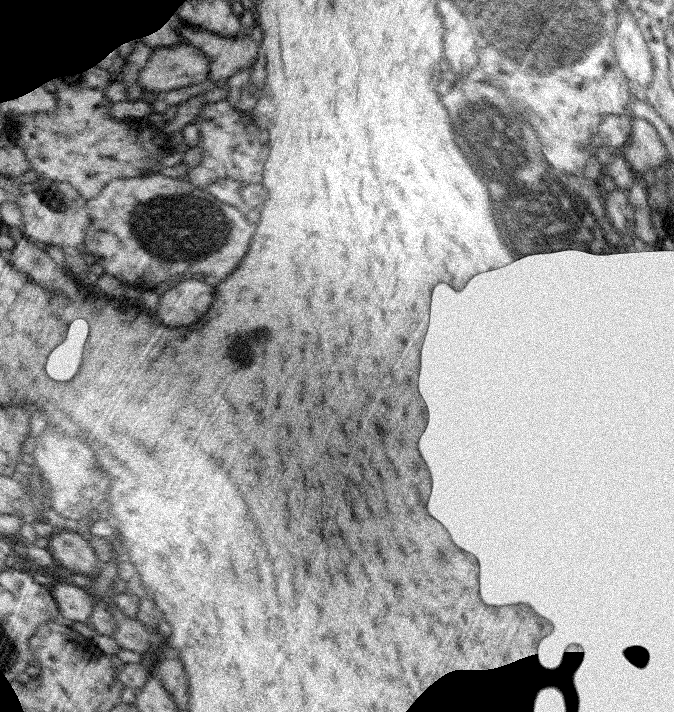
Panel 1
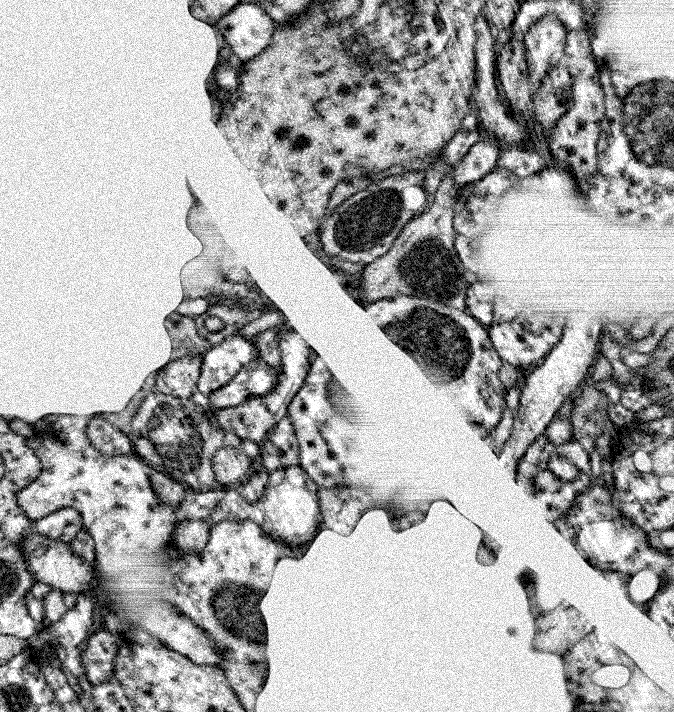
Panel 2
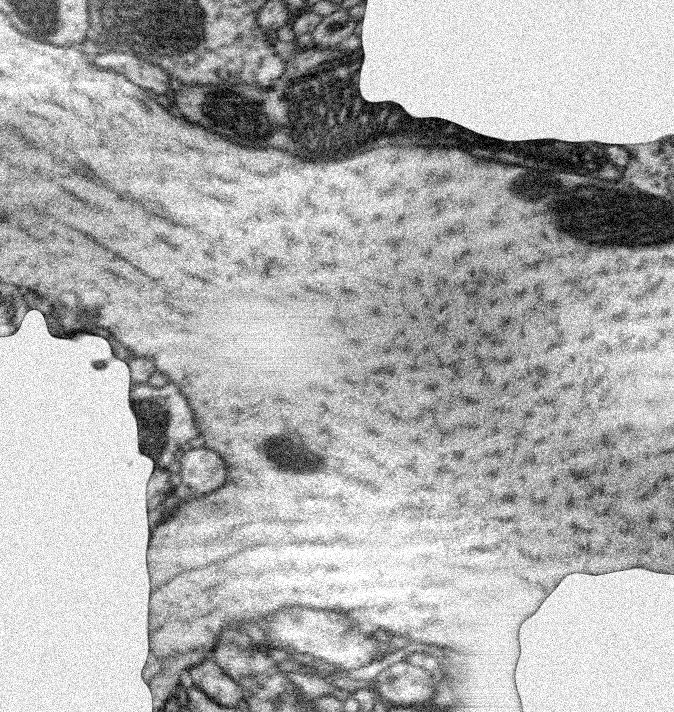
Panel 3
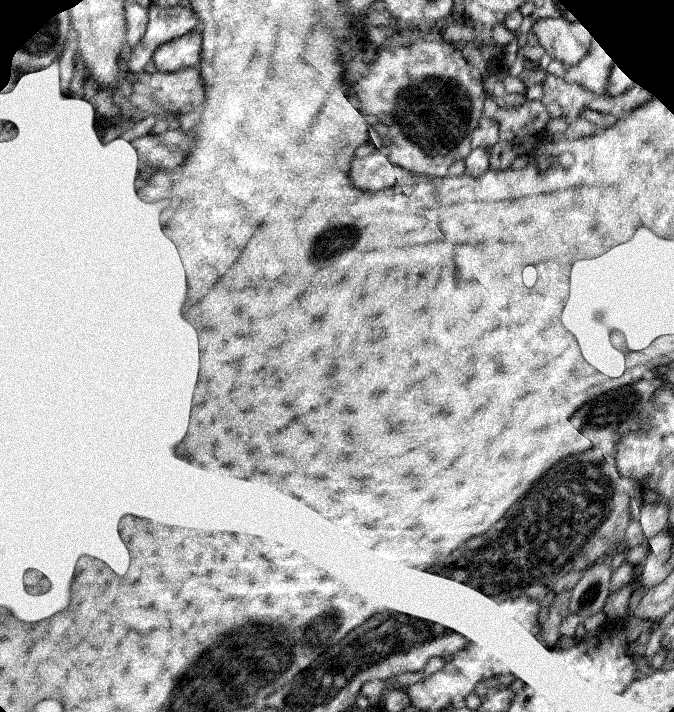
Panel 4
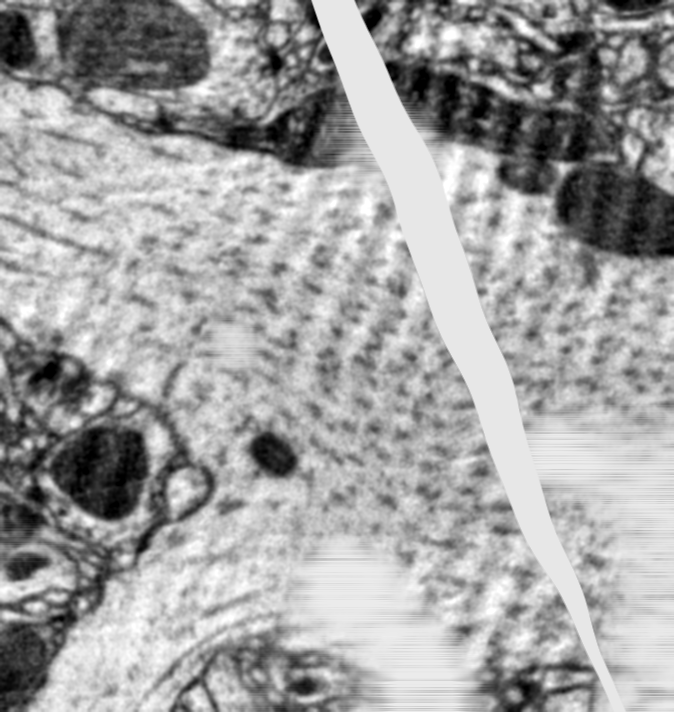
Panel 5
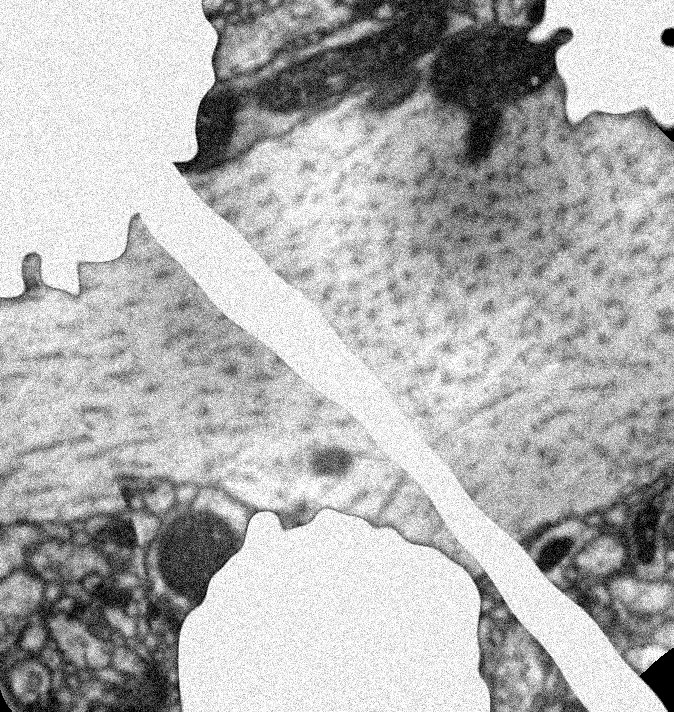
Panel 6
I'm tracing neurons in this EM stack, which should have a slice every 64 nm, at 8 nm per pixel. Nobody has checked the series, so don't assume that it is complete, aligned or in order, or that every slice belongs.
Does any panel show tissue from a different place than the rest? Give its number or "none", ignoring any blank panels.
2

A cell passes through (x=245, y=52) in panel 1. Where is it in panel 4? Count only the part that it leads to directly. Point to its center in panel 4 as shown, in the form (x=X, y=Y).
(x=591, y=72)

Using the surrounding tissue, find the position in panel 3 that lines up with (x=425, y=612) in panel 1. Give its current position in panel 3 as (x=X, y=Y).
(x=596, y=391)

